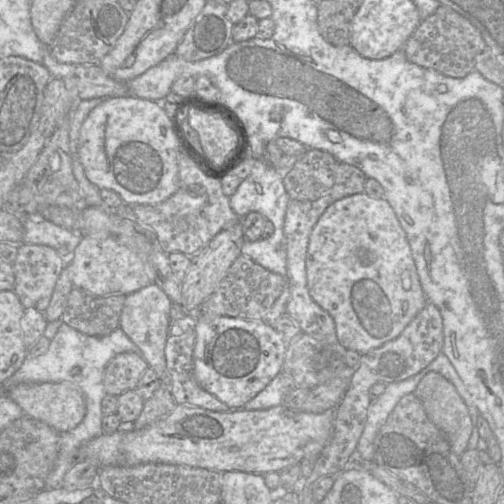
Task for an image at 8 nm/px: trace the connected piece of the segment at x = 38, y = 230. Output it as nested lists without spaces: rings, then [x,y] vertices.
[[[21,215],[21,222],[24,227],[23,243],[49,246],[66,260],[81,240],[79,233],[58,226],[41,216]]]

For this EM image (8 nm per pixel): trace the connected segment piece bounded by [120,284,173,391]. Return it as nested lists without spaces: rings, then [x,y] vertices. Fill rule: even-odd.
[[[150,284],[126,296],[120,317],[120,328],[139,348],[149,367],[170,391],[172,379],[166,366],[165,346],[170,335],[172,303],[157,284]]]

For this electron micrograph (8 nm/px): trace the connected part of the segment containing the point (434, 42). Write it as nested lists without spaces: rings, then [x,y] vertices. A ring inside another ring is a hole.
[[[437,13],[420,22],[403,49],[409,62],[423,68],[434,69],[449,77],[464,78],[475,69],[471,43],[459,28],[446,22]]]

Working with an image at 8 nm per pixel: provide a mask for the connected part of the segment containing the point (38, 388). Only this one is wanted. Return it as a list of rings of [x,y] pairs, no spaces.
[[[71,382],[22,383],[11,387],[7,395],[22,408],[24,416],[44,422],[59,433],[76,428],[86,414],[84,395]]]

